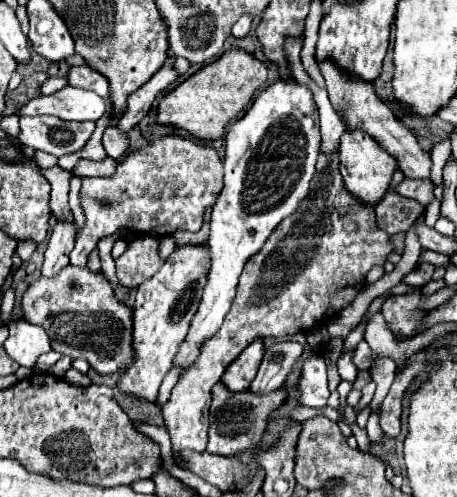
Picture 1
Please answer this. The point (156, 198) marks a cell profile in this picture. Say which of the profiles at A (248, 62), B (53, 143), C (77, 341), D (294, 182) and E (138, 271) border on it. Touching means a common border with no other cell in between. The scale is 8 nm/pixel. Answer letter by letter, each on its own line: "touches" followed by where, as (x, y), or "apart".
A: touches (198, 138)
B: apart
C: touches (77, 265)
D: touches (222, 183)
E: touches (148, 235)

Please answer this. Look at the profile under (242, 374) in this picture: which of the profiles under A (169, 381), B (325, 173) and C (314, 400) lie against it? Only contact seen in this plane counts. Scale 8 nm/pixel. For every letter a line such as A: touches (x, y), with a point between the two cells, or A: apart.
A: apart
B: touches (239, 354)
C: apart

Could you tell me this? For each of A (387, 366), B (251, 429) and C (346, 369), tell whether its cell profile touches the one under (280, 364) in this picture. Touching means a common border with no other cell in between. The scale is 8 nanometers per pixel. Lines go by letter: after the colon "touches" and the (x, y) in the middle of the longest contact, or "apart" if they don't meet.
A: apart
B: touches (263, 393)
C: apart

